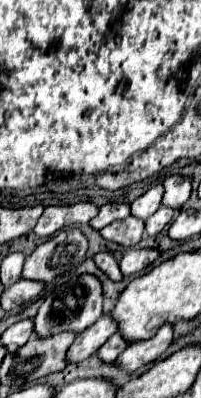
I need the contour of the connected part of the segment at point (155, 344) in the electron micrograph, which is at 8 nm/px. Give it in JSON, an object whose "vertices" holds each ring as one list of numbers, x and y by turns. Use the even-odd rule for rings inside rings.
{"vertices":[[163,325,151,339,131,343,123,355,117,357,117,363,127,371,137,371,139,367,155,361,173,341,173,325]]}

